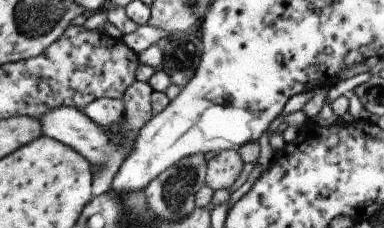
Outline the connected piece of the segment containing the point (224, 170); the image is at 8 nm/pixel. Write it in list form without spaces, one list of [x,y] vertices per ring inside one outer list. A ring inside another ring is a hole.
[[[223,150],[208,161],[206,185],[216,189],[229,189],[229,186],[241,173],[244,161],[233,150]]]

